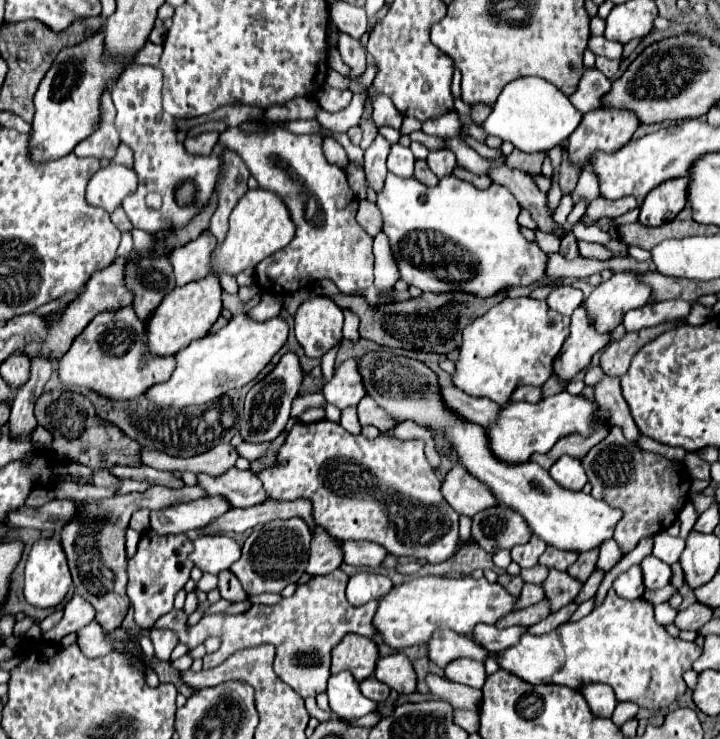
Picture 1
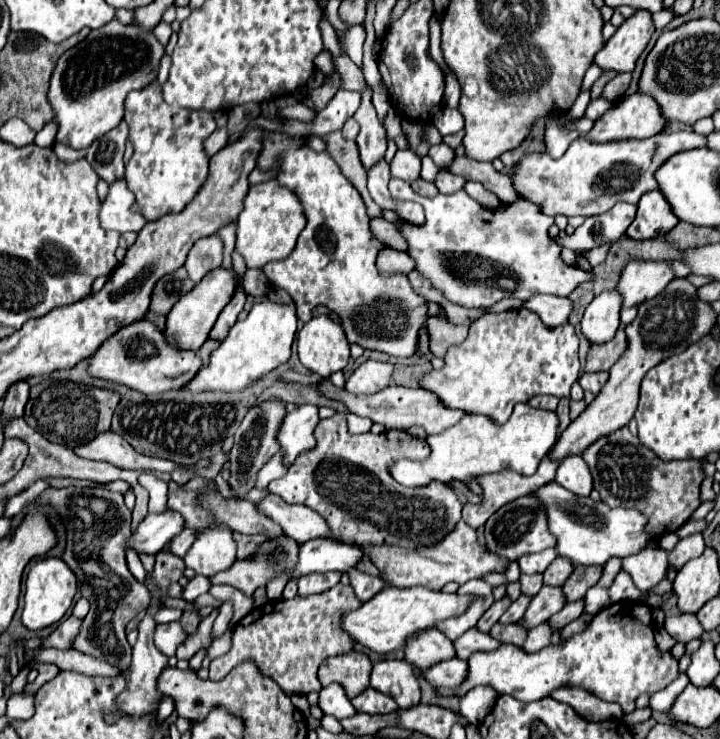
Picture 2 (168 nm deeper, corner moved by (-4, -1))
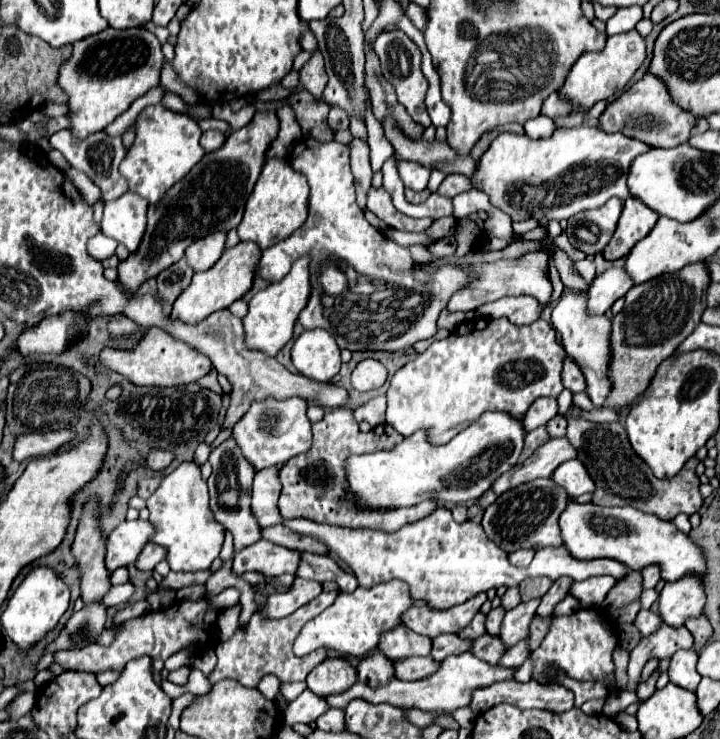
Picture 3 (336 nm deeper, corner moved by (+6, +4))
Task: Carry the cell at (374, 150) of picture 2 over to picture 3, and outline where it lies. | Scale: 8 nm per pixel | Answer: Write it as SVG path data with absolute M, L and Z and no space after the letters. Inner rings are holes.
M355 138L349 142L351 150L351 172L355 176L355 188L357 188L357 204L365 208L365 192L371 186L371 164L369 164L369 144L367 140Z

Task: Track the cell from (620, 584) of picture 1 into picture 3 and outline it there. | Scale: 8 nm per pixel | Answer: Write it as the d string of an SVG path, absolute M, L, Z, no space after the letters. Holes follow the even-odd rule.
M593 576L589 580L575 582L571 592L583 608L599 608L607 598L607 592L617 584L613 576Z

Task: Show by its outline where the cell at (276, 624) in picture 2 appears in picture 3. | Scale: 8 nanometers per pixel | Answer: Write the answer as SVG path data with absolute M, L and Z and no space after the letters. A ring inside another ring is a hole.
M325 590L321 592L315 600L311 600L309 604L305 604L303 608L297 608L293 614L281 618L281 620L271 620L267 618L263 612L255 612L251 616L251 620L247 622L245 628L237 628L233 632L233 636L225 642L219 642L215 646L215 654L217 654L217 666L215 670L207 676L207 680L211 684L223 680L223 678L233 678L237 682L241 682L243 686L257 686L259 680L267 674L275 674L281 682L299 682L305 680L307 674L327 656L327 648L319 648L307 656L295 656L291 646L293 640L297 638L297 632L303 628L305 622L309 622L313 616L317 616L319 612L323 612L329 604L333 604L333 600L337 598L339 590Z

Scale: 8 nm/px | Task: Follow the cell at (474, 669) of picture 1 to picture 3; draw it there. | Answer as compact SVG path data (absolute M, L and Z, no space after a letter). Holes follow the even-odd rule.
M411 656L395 662L395 674L399 680L421 680L437 672L437 666L439 662L435 662L431 656L425 656L425 658Z

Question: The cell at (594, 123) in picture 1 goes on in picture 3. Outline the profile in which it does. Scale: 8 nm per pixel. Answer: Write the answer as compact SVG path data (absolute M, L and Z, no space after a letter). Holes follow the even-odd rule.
M645 74L617 100L609 102L603 114L599 116L599 128L603 132L621 132L631 138L645 140L647 144L653 144L655 148L673 148L687 142L693 124L695 124L695 118L689 112L683 112L681 108L677 108L665 84L661 84L661 80L651 74Z

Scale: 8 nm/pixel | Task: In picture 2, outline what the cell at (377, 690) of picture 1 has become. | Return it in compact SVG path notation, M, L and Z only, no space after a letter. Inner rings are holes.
M371 687L365 689L361 695L357 695L351 703L355 705L359 713L367 713L367 715L387 715L387 713L397 711L393 697L383 695Z

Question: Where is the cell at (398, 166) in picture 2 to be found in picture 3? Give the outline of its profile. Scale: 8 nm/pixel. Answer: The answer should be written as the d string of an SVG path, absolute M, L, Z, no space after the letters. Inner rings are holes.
M395 158L397 160L397 170L399 176L403 180L403 184L411 190L423 190L427 188L427 180L429 180L429 168L415 164L411 160L403 160L403 158Z

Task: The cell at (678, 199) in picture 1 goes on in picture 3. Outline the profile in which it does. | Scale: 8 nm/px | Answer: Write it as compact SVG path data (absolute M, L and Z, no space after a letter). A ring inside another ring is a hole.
M629 196L625 200L625 208L619 218L617 230L615 230L611 242L605 246L603 256L607 260L617 260L625 254L629 254L633 244L637 244L637 240L647 236L657 220L659 220L657 212L653 212L649 206L645 206L639 198Z

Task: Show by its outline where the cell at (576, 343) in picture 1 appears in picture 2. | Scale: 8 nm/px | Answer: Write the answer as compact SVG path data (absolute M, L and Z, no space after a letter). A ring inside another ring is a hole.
M605 289L585 309L581 321L583 335L591 343L609 341L619 327L619 309L621 309L619 293L615 293L615 289Z

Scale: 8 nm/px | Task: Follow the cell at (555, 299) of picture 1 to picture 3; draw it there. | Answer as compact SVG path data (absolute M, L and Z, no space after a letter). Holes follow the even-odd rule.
M505 296L495 302L489 302L477 308L477 314L489 318L507 316L513 324L531 324L541 318L543 304L537 302L533 296Z

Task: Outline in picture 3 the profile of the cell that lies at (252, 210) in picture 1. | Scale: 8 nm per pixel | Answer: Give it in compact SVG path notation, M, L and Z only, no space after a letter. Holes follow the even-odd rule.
M271 158L265 162L261 176L245 204L243 220L237 226L237 234L241 242L255 242L261 250L277 244L279 240L287 238L293 234L307 216L307 196L309 196L309 186L303 174L293 172L289 168L287 160Z

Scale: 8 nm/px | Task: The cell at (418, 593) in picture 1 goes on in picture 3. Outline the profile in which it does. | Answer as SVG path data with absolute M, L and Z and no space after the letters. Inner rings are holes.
M391 580L387 584L377 584L373 588L359 586L351 594L339 592L337 600L329 608L325 608L321 614L317 614L301 628L293 644L293 652L297 656L305 656L325 646L337 650L341 656L365 656L377 646L379 636L383 632L401 624L403 612L409 610L413 604L415 600L411 598L407 584L403 584L401 580Z

